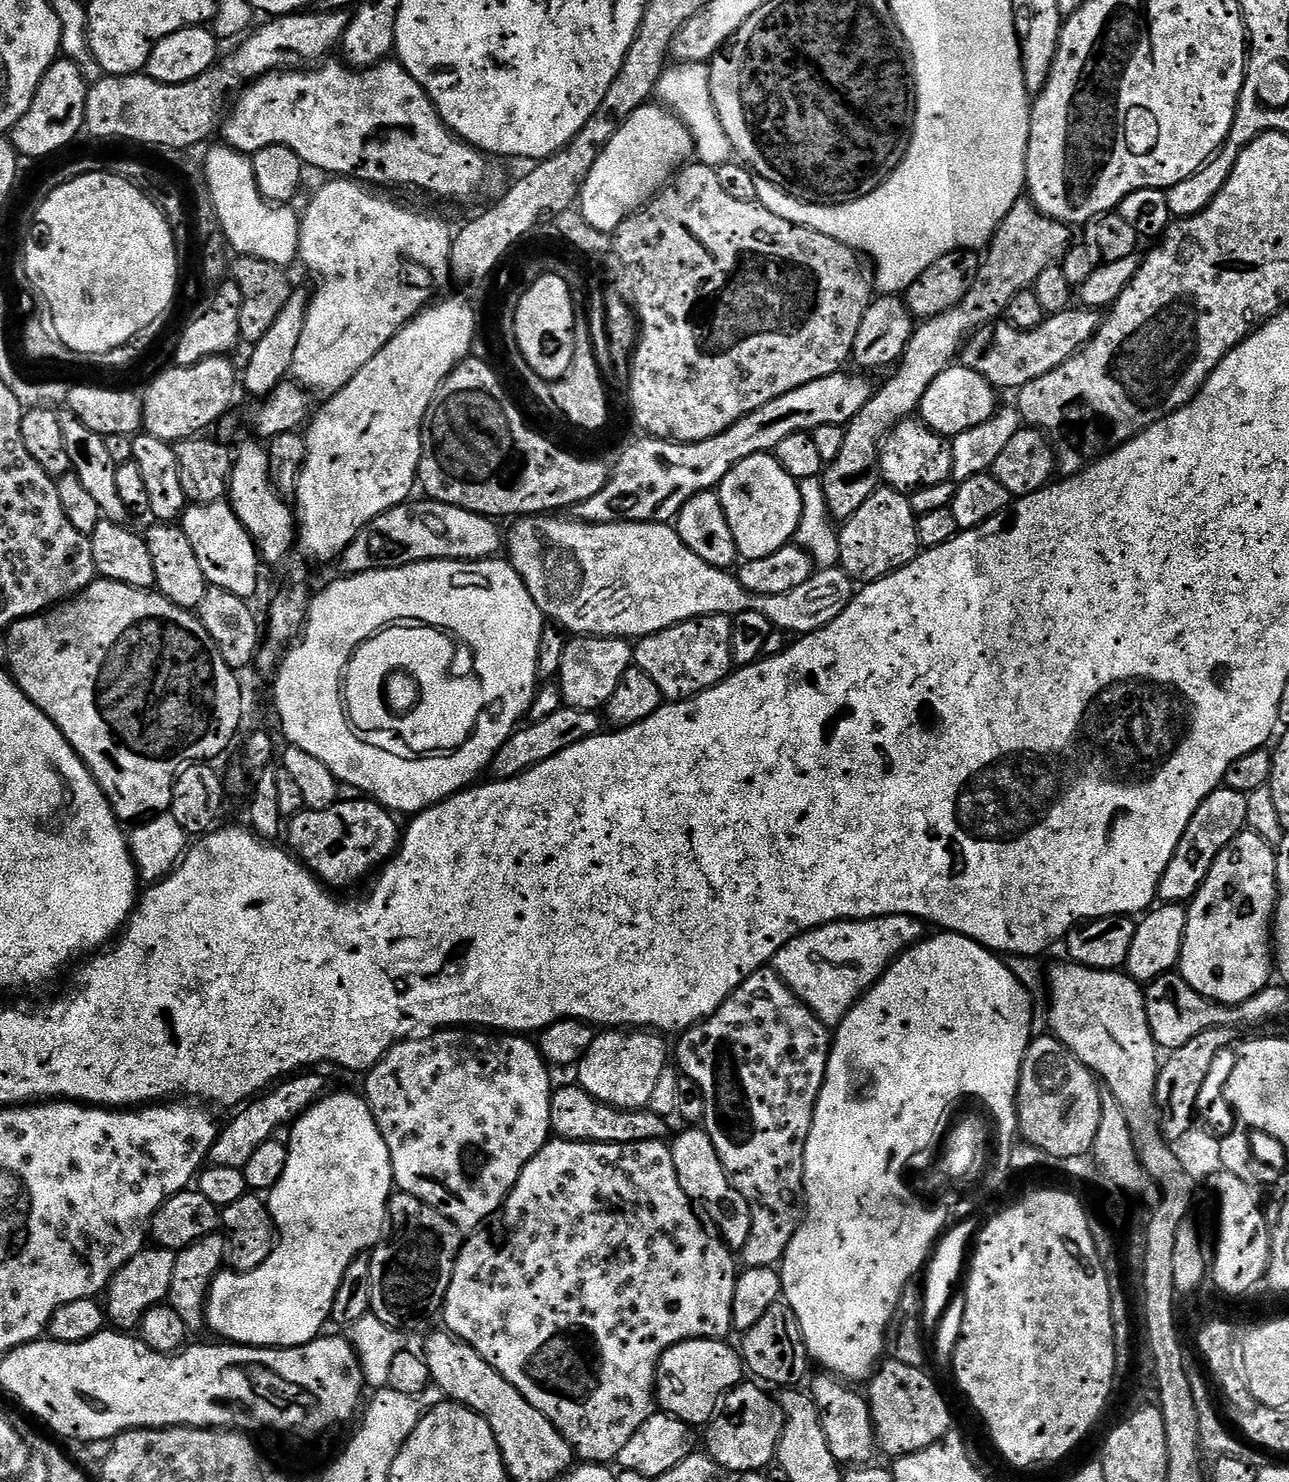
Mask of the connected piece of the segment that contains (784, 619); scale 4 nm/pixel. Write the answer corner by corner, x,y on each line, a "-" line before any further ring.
560,514
521,516
506,532
506,559
512,565
538,610
551,623
576,636
605,638
643,638
666,630
699,616
727,616
743,612
757,612
765,616
773,629
789,634
807,634
825,628
846,606
854,595
854,581
841,567
813,571
802,586
794,586
786,594
759,596
748,592
731,571
702,562
676,532
671,523
618,522
617,524
586,524
582,520
563,520

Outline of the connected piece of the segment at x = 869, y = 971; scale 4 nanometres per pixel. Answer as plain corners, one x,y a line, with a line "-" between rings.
912,916
836,920
786,942
774,954
770,967
829,1030
835,1030
849,1010
884,976
884,971
908,948
920,943
924,931
925,925

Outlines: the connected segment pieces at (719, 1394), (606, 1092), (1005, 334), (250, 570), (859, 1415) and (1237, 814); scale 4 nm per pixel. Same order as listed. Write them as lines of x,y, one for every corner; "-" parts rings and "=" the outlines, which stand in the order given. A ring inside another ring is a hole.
684,1340
682,1343
674,1345
670,1350
666,1350
666,1354
662,1354
660,1365
656,1367
656,1403
665,1413
673,1416
674,1419
680,1419
683,1423
691,1426
697,1426
697,1424
707,1425
712,1417
716,1415
724,1397
740,1384
745,1379
745,1376
746,1369
743,1360
740,1359
740,1353
733,1345
731,1348
728,1342
724,1340
=
604,1030
601,1031
586,1050
584,1057
580,1059
578,1067
575,1069
575,1079
580,1087
586,1090
598,1102
606,1102
615,1108
623,1108
624,1111
647,1109
652,1093
658,1082
662,1078
662,1070
670,1064
670,1044
667,1044
663,1035
652,1030
=
1072,306
1067,311
1049,315
1036,328
1015,328
1007,322
986,324
964,341
958,360
963,367
974,370
974,374
982,374
993,388
1018,390
1026,386
1026,382
1050,374
1050,370
1062,366
1062,362
1081,351
1099,330
1101,319
1099,311
=
222,499
209,504
192,504
184,509
178,523
186,538
190,538
190,546
194,549
194,554
202,566
202,574
206,574
209,585
230,590
230,594
238,594
238,598
251,601
252,595
260,588
262,557
256,551
255,540
242,526
231,503
=
831,1374
813,1375
810,1395
818,1410
818,1418
822,1422
822,1434
826,1434
826,1442
830,1446
830,1454
834,1454
837,1464
841,1466
864,1466
872,1455
877,1455
876,1431
872,1425
872,1408
867,1399
855,1392
855,1387
841,1382
=
1221,786
1204,799
1198,810
1194,810
1194,818
1190,818
1186,834
1182,834
1182,842
1178,842
1174,858
1170,858
1170,866
1166,866
1160,879
1156,895
1163,903
1187,905
1196,897
1196,891
1208,876
1210,866
1214,866
1218,854
1234,842
1238,833
1245,831
1247,801
1245,793

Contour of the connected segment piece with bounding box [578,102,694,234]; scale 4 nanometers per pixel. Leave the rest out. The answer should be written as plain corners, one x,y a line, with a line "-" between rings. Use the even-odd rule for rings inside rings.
659,103
643,104
598,154
594,170
580,187
578,211
594,230
615,233
627,216
639,212
693,156
692,135
680,117

